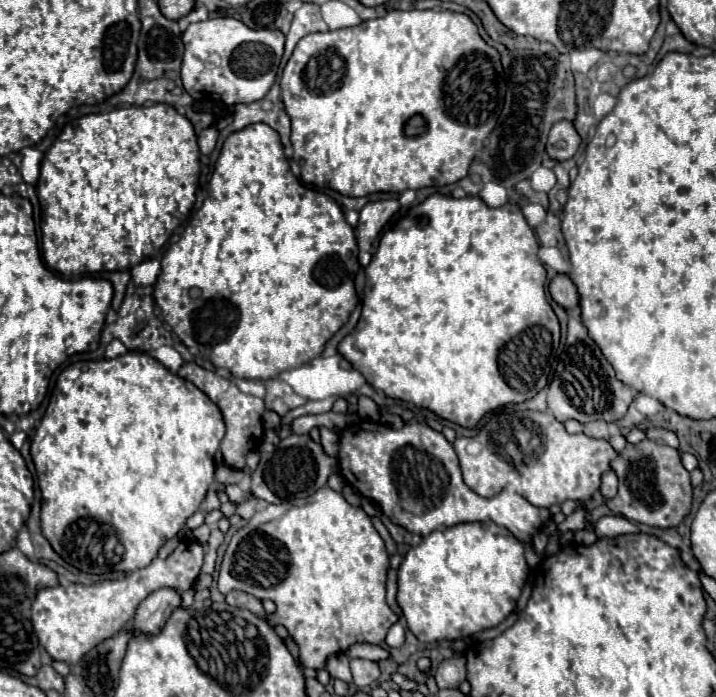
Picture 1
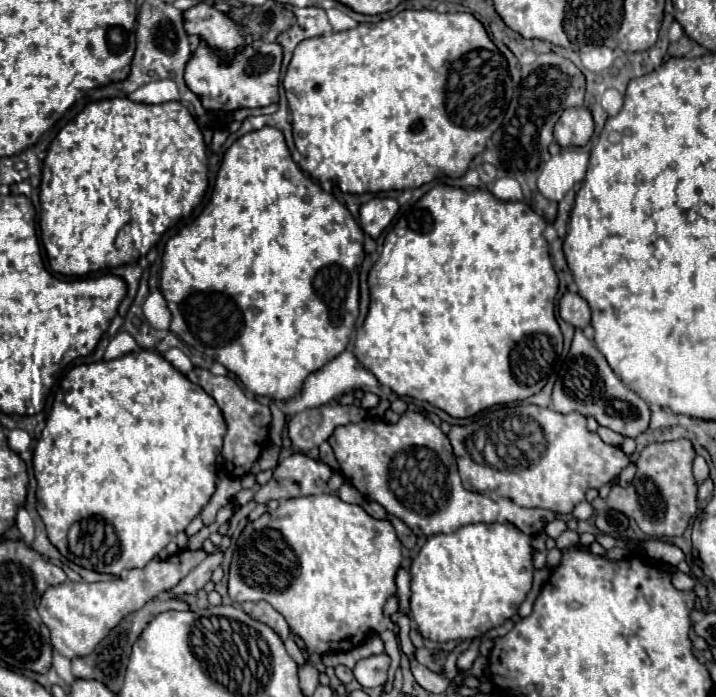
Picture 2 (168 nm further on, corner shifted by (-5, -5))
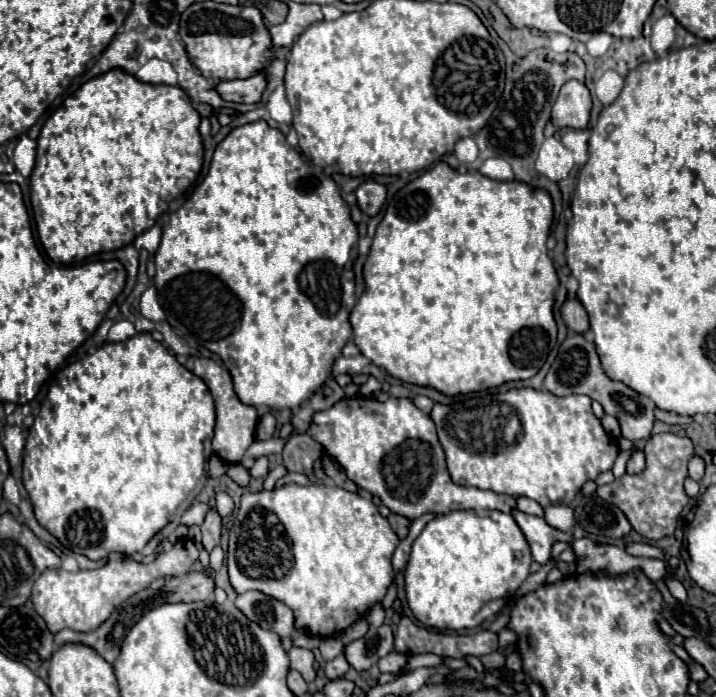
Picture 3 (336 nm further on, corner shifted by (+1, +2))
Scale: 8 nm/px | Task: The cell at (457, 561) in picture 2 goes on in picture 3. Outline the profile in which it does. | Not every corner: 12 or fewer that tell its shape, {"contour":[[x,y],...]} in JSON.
{"contour":[[510,514],[436,516],[412,544],[406,600],[470,630],[530,574]]}

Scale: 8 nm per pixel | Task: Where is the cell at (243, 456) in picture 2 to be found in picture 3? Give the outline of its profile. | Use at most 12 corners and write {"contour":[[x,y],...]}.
{"contour":[[188,358],[216,402],[214,454],[238,464],[258,410],[242,404],[226,366]]}

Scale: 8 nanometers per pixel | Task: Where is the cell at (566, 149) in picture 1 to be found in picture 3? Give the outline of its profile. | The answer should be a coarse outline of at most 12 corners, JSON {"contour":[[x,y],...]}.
{"contour":[[570,80],[552,106],[552,124],[584,130],[590,92]]}

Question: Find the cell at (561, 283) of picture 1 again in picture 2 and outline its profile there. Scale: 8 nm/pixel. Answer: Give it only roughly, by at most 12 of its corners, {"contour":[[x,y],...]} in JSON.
{"contour":[[576,293],[560,299],[560,317],[584,329],[590,325],[590,307]]}

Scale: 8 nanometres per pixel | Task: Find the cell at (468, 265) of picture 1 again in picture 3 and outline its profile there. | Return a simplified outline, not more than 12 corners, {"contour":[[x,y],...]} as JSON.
{"contour":[[438,162],[386,208],[350,314],[444,396],[556,344],[552,200]]}

